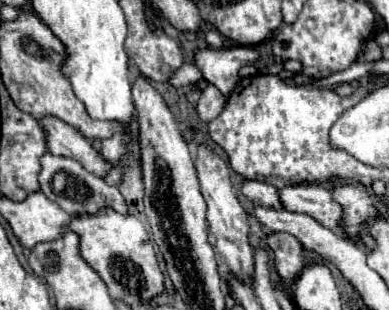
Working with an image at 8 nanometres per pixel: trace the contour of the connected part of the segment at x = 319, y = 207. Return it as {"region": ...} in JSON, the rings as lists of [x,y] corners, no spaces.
{"region":[[[317,182],[311,184],[295,184],[295,186],[285,186],[279,190],[281,204],[289,212],[303,212],[315,218],[319,224],[333,228],[339,236],[343,236],[339,228],[341,220],[341,206],[333,202],[331,192]]]}

